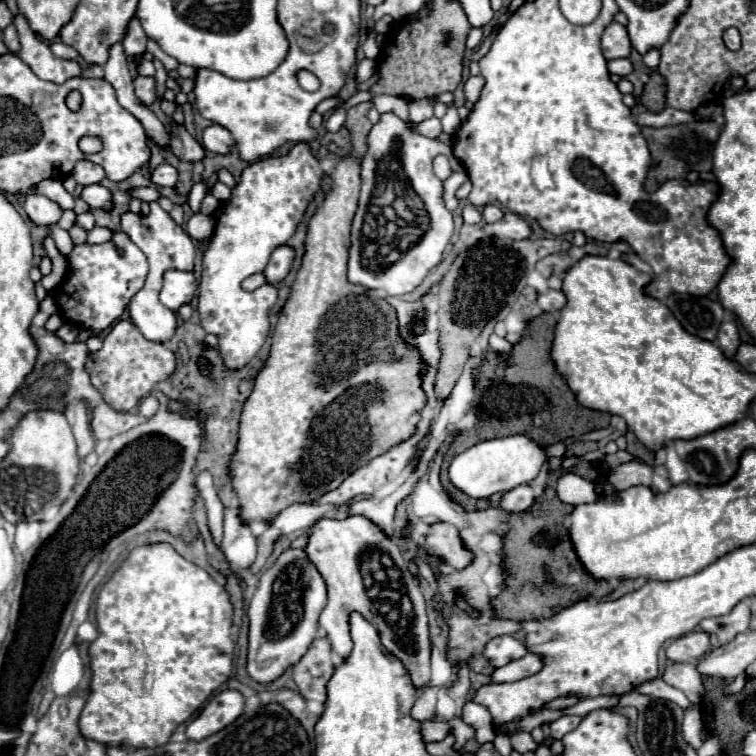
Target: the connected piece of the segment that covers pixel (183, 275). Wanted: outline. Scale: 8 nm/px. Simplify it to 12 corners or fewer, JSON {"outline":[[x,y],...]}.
{"outline":[[193,272],[163,274],[161,304],[177,312],[191,302],[197,280]]}

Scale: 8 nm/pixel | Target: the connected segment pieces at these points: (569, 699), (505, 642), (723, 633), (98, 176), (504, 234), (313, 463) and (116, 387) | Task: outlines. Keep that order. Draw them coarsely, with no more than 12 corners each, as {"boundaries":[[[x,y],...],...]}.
{"boundaries":[[[575,694],[559,696],[547,702],[543,708],[531,710],[537,714],[541,710],[569,708],[581,702]],[[497,636],[483,654],[495,668],[523,658],[527,648],[513,636]],[[739,602],[729,614],[707,618],[699,626],[727,644],[749,630],[751,610]],[[89,160],[77,162],[71,176],[83,184],[99,184],[105,170]],[[505,212],[485,232],[499,238],[525,240],[533,228],[523,216]],[[371,104],[309,222],[231,474],[247,522],[335,490],[427,404],[347,280]],[[117,320],[85,372],[117,412],[177,370],[175,354]]]}

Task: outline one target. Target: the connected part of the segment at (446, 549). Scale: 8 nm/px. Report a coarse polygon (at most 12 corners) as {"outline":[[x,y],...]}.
{"outline":[[431,526],[421,550],[449,570],[465,570],[475,558],[459,530]]}

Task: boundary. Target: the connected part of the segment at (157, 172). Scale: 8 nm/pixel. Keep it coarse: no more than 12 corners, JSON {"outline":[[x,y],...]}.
{"outline":[[169,164],[153,170],[151,182],[157,186],[175,186],[177,170]]}

